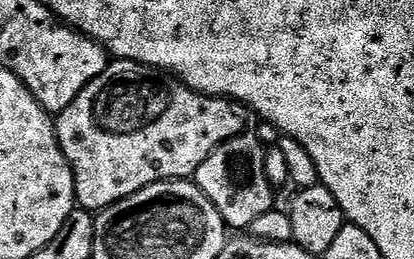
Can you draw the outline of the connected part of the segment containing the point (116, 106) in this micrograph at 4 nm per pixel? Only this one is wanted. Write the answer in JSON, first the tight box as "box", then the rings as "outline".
{"box":[55,59,244,214],"outline":[[[112,59],[108,63],[107,69],[97,78],[93,78],[93,82],[89,82],[85,86],[85,90],[81,90],[81,94],[77,94],[77,98],[73,98],[69,107],[58,113],[55,120],[55,133],[59,139],[59,145],[73,170],[76,205],[84,212],[98,214],[104,208],[137,194],[137,190],[145,190],[145,186],[150,184],[156,184],[162,180],[191,180],[201,166],[201,162],[205,162],[205,158],[209,158],[209,154],[213,154],[213,150],[217,150],[217,146],[221,146],[227,140],[232,140],[234,136],[238,136],[244,131],[242,111],[244,112],[244,109],[236,101],[222,96],[206,96],[195,92],[189,86],[185,86],[182,80],[178,80],[168,73],[160,72],[157,68],[151,68],[147,64],[138,64],[132,60]]]}

